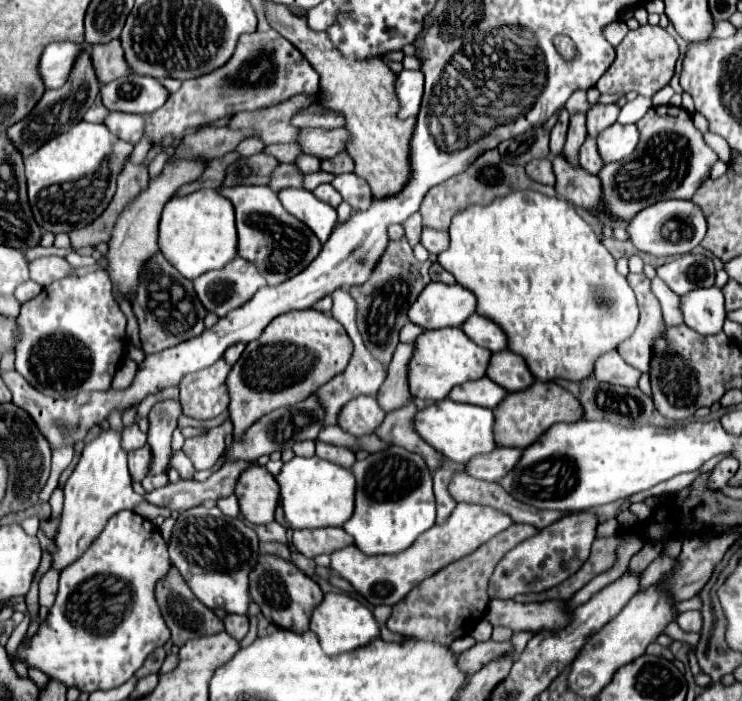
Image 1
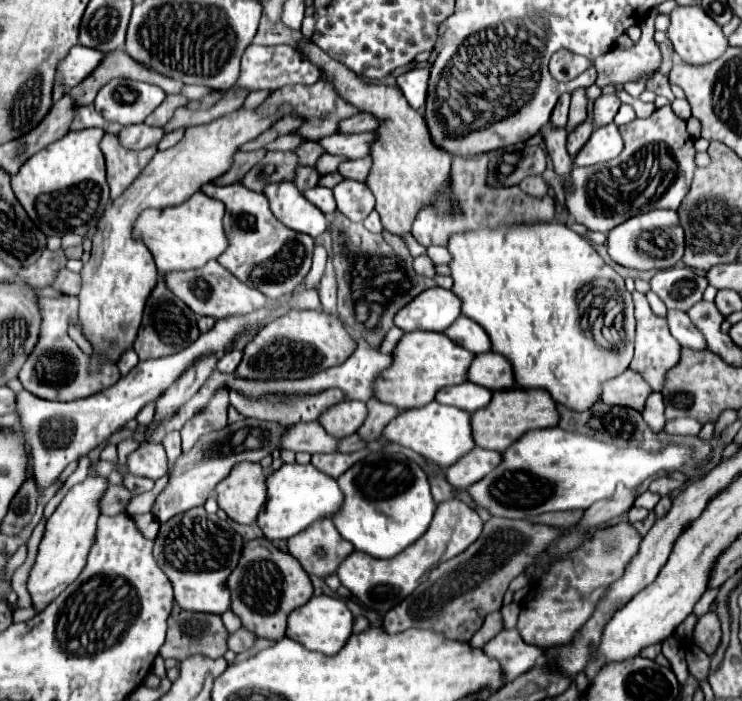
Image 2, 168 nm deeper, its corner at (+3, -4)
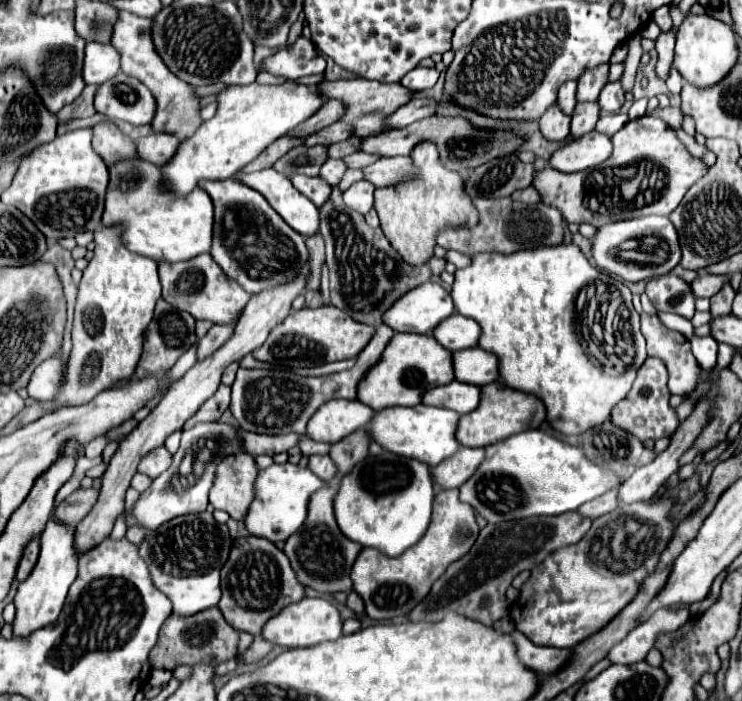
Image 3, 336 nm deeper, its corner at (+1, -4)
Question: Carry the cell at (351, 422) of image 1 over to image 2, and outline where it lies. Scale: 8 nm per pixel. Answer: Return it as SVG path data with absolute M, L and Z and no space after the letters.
M344 400L328 408L318 418L318 422L326 428L326 432L336 438L346 438L354 434L362 426L364 420L366 420L366 404L350 402L350 400Z

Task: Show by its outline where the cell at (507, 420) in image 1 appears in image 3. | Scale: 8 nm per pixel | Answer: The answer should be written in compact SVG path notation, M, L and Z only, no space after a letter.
M500 382L488 384L488 386L480 388L478 408L460 418L460 424L456 428L456 438L460 440L460 446L484 448L498 440L504 440L512 434L520 434L524 430L538 428L544 422L544 414L546 414L544 404L536 396L520 392L520 390L512 390L508 386L502 388Z

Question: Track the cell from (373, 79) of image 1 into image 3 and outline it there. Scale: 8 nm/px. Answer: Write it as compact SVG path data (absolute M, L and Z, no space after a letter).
M422 142L414 148L412 160L418 168L418 174L412 180L406 180L392 188L378 188L374 194L374 208L380 216L382 232L386 234L388 242L408 264L420 266L428 264L434 256L436 236L448 228L472 228L478 224L478 212L464 192L464 182L458 172L452 172L440 164L438 150L430 142Z

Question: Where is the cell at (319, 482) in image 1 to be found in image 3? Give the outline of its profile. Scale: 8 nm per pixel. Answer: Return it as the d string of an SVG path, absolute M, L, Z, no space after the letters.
M272 464L258 472L254 482L254 500L244 516L244 526L250 534L260 538L268 538L272 542L284 542L290 534L294 534L306 520L308 500L320 490L326 482L314 476L308 468L300 468L296 464Z

